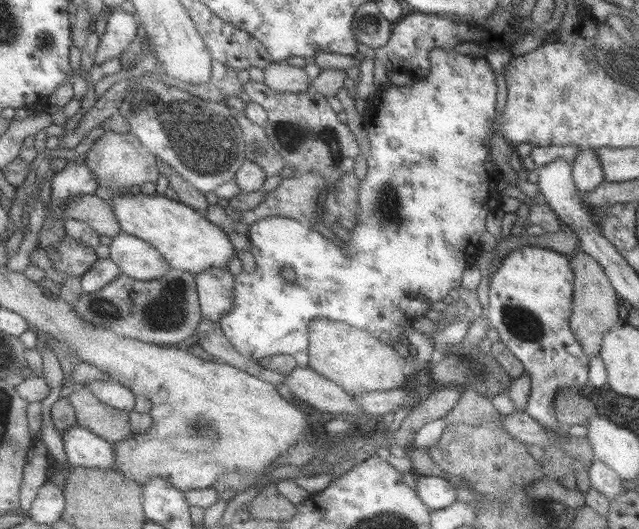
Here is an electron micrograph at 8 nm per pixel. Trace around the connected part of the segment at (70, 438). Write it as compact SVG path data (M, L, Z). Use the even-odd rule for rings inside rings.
M79 423L67 429L61 436L67 461L71 466L118 471L116 447L111 441L96 435L91 429Z

